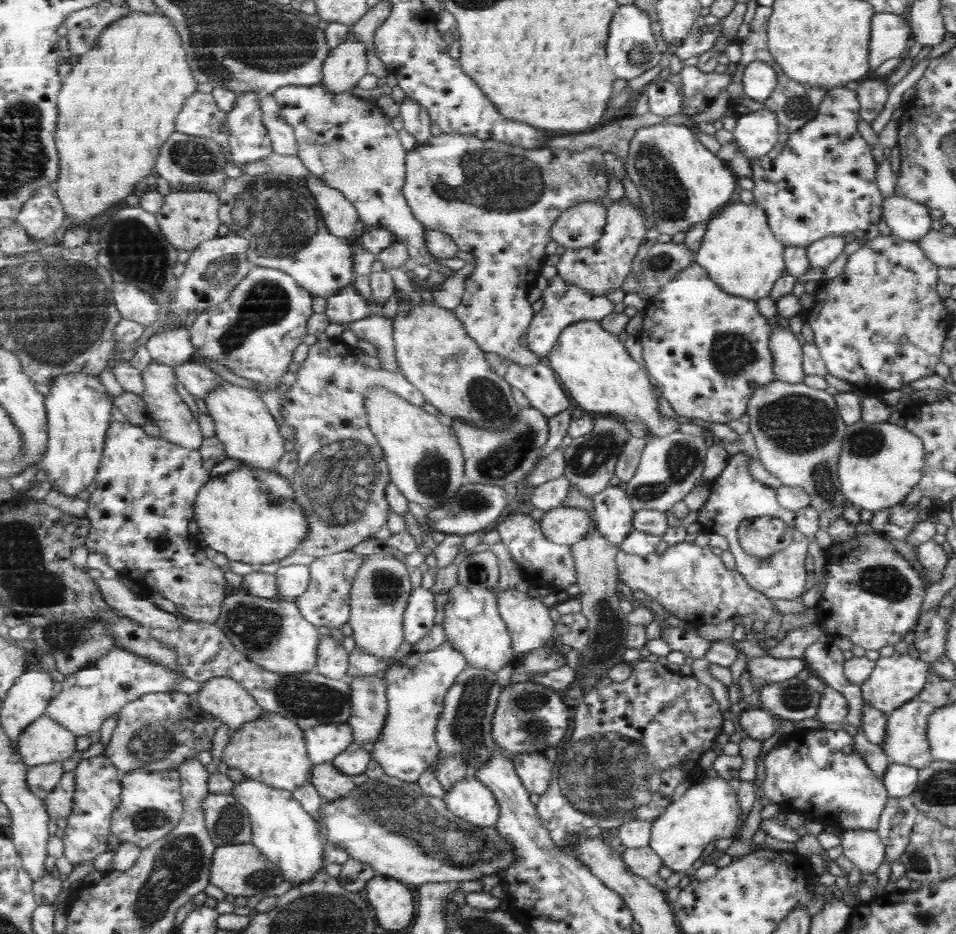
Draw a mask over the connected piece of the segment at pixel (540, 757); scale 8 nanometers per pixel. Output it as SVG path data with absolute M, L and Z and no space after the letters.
M524 752L515 755L513 762L531 794L541 796L550 790L554 778L554 763L546 758L544 752Z

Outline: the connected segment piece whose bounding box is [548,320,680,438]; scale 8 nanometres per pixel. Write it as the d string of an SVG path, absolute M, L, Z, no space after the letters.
M600 321L576 323L563 333L556 350L548 357L550 366L580 408L625 421L642 422L648 427L649 438L666 438L679 432L680 422L662 412L655 379L644 364L632 358L625 342L620 342L620 336L608 332Z

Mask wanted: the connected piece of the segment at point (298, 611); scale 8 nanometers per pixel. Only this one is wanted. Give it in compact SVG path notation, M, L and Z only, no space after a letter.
M241 587L232 590L224 604L218 625L231 636L238 650L257 662L264 670L296 676L308 674L318 668L320 660L320 630L312 624L295 600L269 599L252 596Z

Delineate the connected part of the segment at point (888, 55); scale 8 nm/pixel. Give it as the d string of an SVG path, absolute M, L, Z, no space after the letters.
M875 13L871 18L868 60L872 75L885 60L901 59L912 39L911 26L901 15Z

